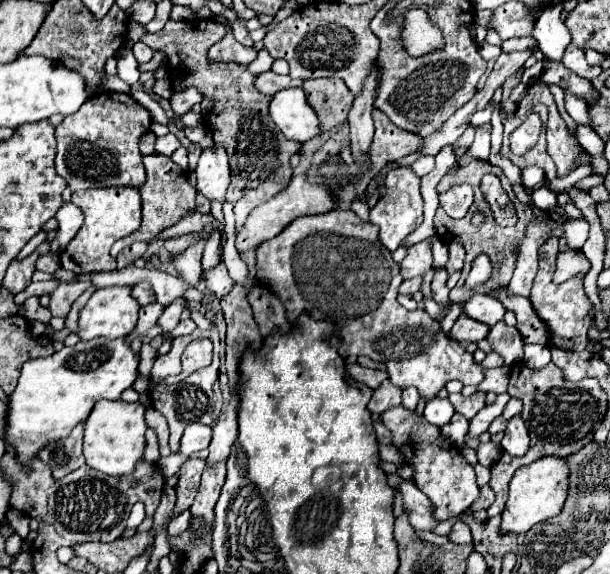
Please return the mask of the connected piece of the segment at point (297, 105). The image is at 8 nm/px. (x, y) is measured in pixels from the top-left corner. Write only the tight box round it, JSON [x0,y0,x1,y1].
[270,87,320,143]

